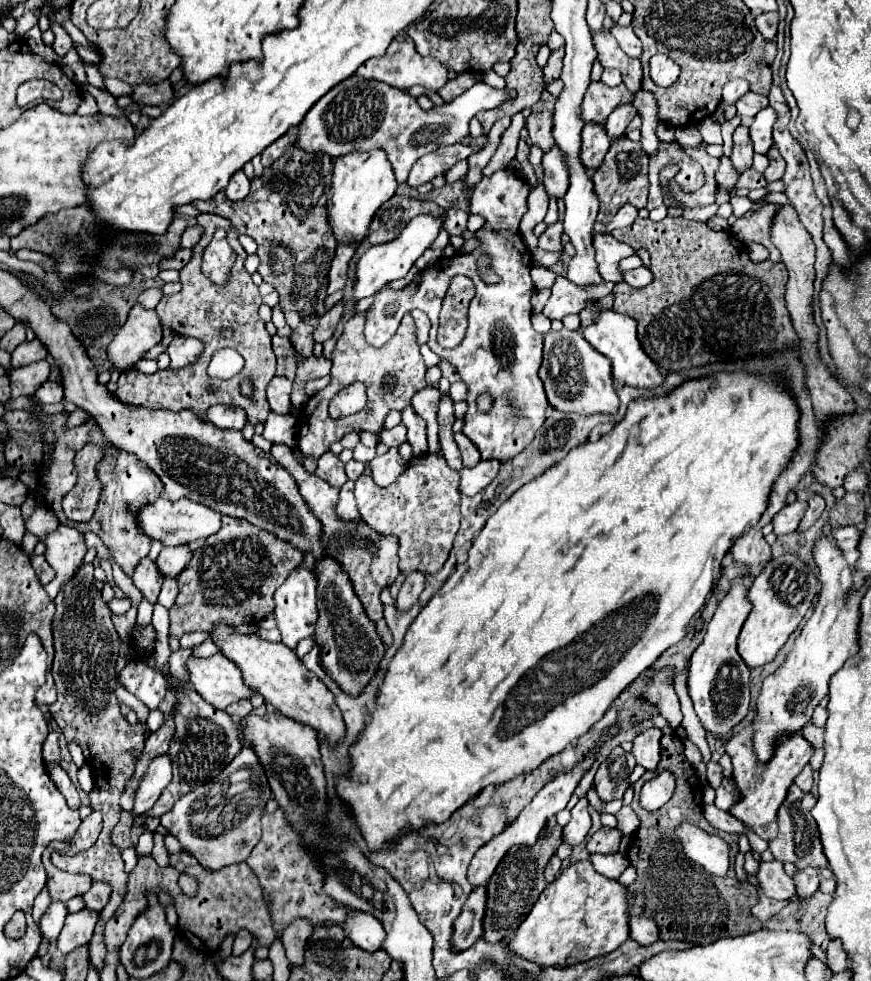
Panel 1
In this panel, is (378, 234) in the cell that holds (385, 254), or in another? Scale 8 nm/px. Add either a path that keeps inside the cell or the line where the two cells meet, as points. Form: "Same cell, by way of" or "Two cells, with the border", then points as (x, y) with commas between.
Two cells, with the border (372, 245), (386, 244), (391, 240), (395, 240), (401, 234), (402, 229), (405, 229), (405, 226), (414, 217), (423, 214), (434, 217), (440, 215)

